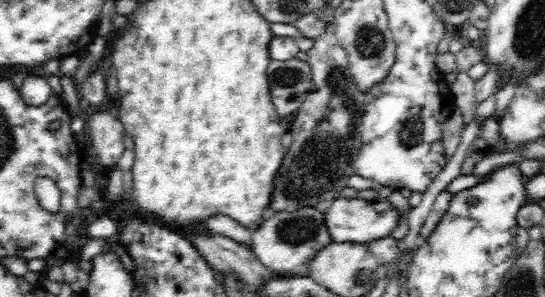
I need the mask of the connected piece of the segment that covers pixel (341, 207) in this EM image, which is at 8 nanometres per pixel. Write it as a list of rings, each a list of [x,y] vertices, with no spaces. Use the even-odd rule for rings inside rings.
[[[338,198],[332,202],[332,208],[324,208],[328,214],[328,231],[331,232],[333,242],[351,242],[368,244],[372,241],[378,241],[379,238],[386,238],[392,235],[394,228],[400,224],[400,211],[394,208],[394,205],[386,200],[366,201],[358,198]]]

